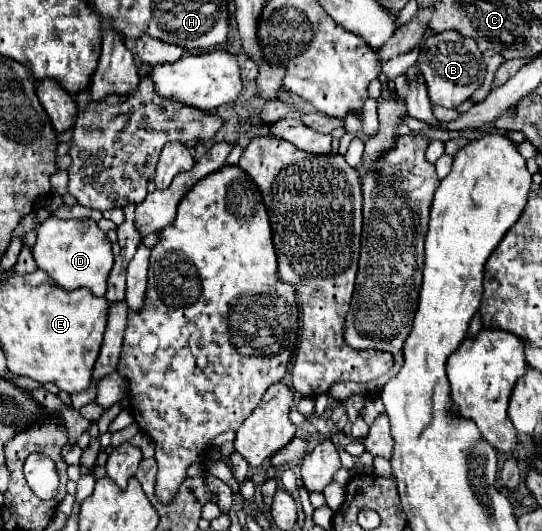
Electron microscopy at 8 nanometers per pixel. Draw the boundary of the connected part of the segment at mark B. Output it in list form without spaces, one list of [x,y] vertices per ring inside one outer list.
[[[451,30],[423,40],[423,48],[421,48],[417,66],[425,78],[431,102],[435,106],[443,106],[443,108],[457,108],[483,84],[483,78],[485,78],[483,54],[479,52],[475,40],[463,38]]]

